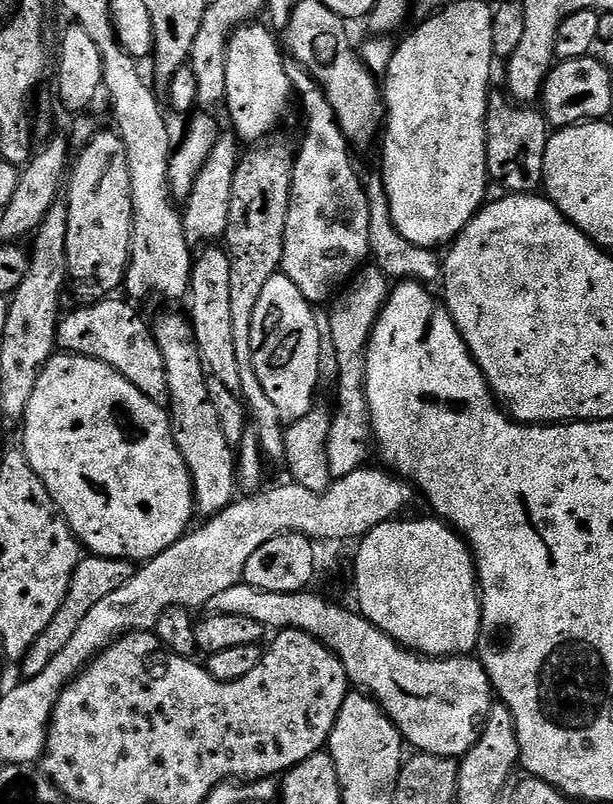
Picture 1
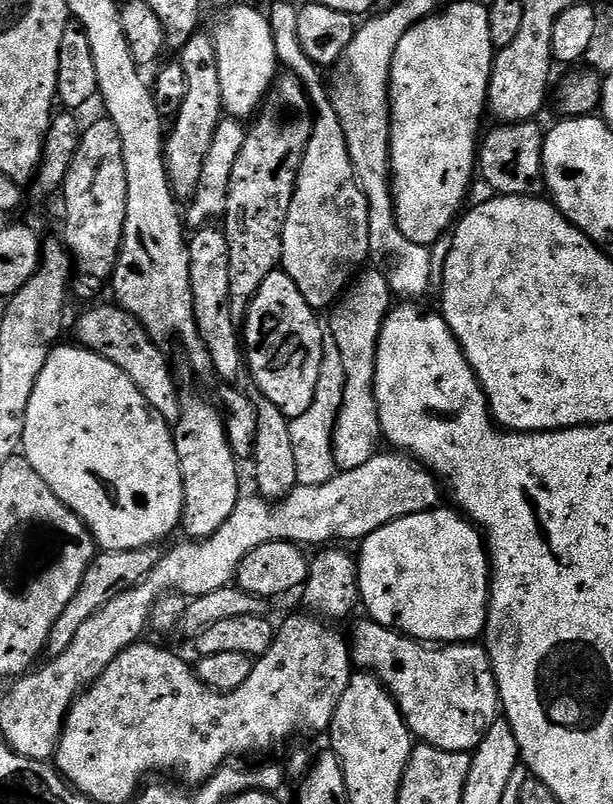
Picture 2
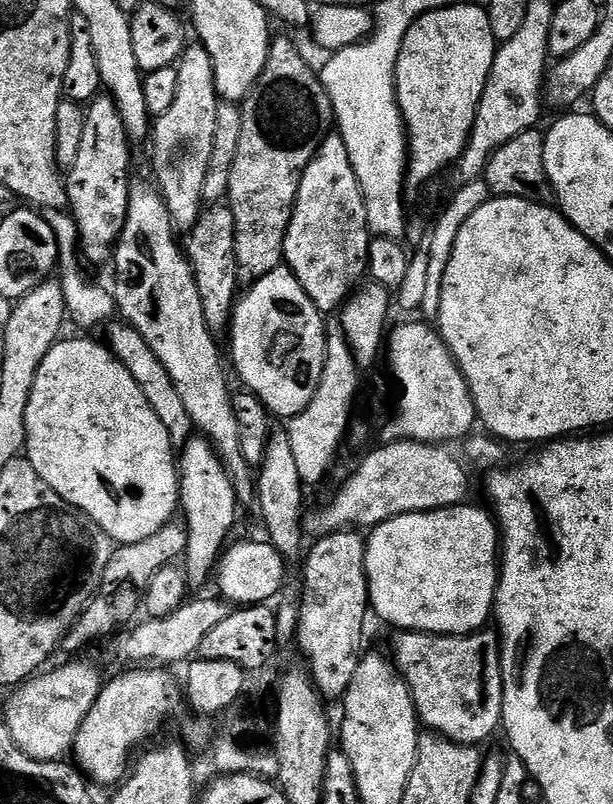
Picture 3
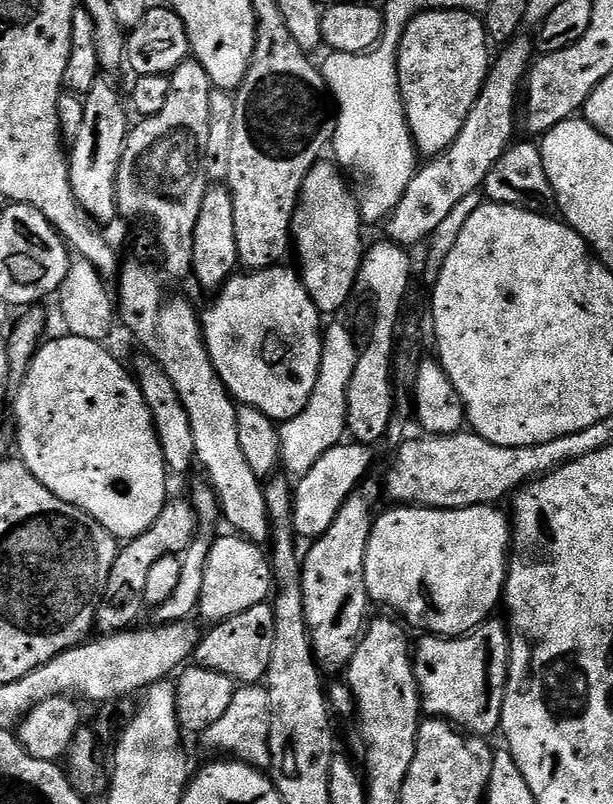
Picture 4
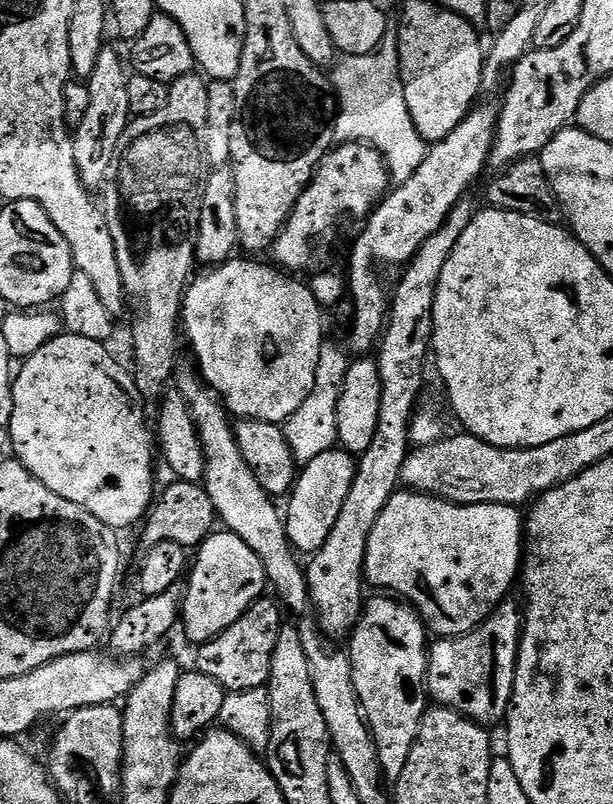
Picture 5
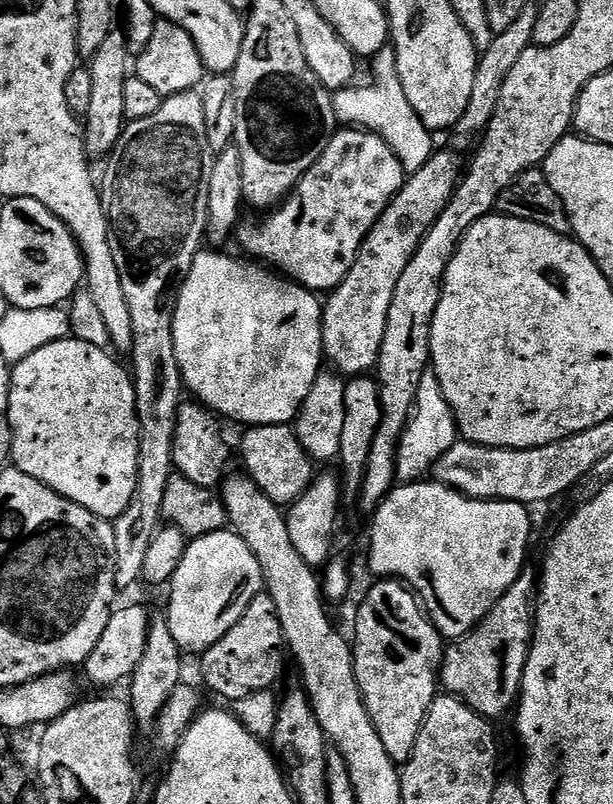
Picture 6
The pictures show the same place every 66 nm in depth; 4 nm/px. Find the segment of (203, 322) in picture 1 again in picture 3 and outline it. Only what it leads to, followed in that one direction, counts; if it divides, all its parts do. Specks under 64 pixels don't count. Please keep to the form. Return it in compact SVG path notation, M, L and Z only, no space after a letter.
M224 202L205 207L196 219L196 225L187 229L186 236L188 265L192 267L198 294L202 298L202 314L206 316L206 326L214 334L227 333L232 322L232 310L238 299L234 214L231 208Z

